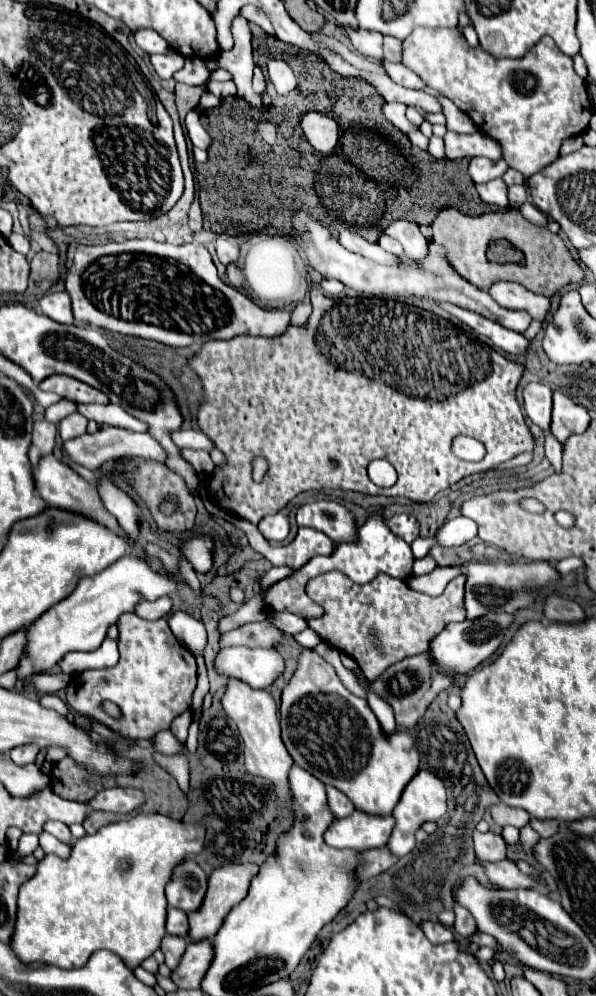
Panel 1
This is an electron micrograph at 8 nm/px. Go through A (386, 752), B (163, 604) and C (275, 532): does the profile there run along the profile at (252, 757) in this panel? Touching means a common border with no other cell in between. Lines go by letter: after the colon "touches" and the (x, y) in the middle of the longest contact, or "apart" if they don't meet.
A: touches (281, 736)
B: apart
C: apart

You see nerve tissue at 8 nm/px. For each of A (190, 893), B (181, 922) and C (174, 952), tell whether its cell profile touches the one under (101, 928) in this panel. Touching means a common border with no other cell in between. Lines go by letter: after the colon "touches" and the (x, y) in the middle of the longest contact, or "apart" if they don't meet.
A: touches (171, 880)
B: touches (165, 921)
C: touches (161, 941)

